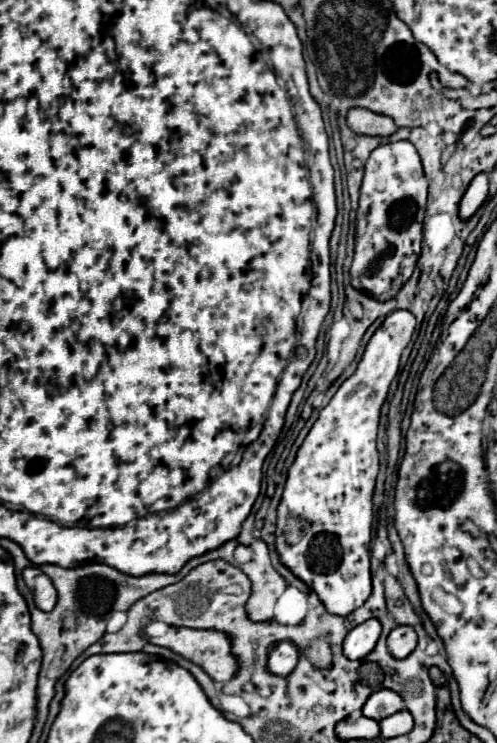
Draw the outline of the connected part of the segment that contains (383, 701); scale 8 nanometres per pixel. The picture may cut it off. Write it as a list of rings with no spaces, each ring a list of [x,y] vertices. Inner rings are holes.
[[[377,690],[369,696],[369,700],[363,706],[363,716],[369,716],[373,720],[383,720],[403,708],[403,698],[393,690]]]

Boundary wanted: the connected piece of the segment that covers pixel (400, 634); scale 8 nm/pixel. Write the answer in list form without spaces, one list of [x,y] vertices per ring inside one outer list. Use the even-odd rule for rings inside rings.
[[[397,626],[387,636],[387,648],[395,658],[409,656],[417,646],[417,634],[411,626]]]

